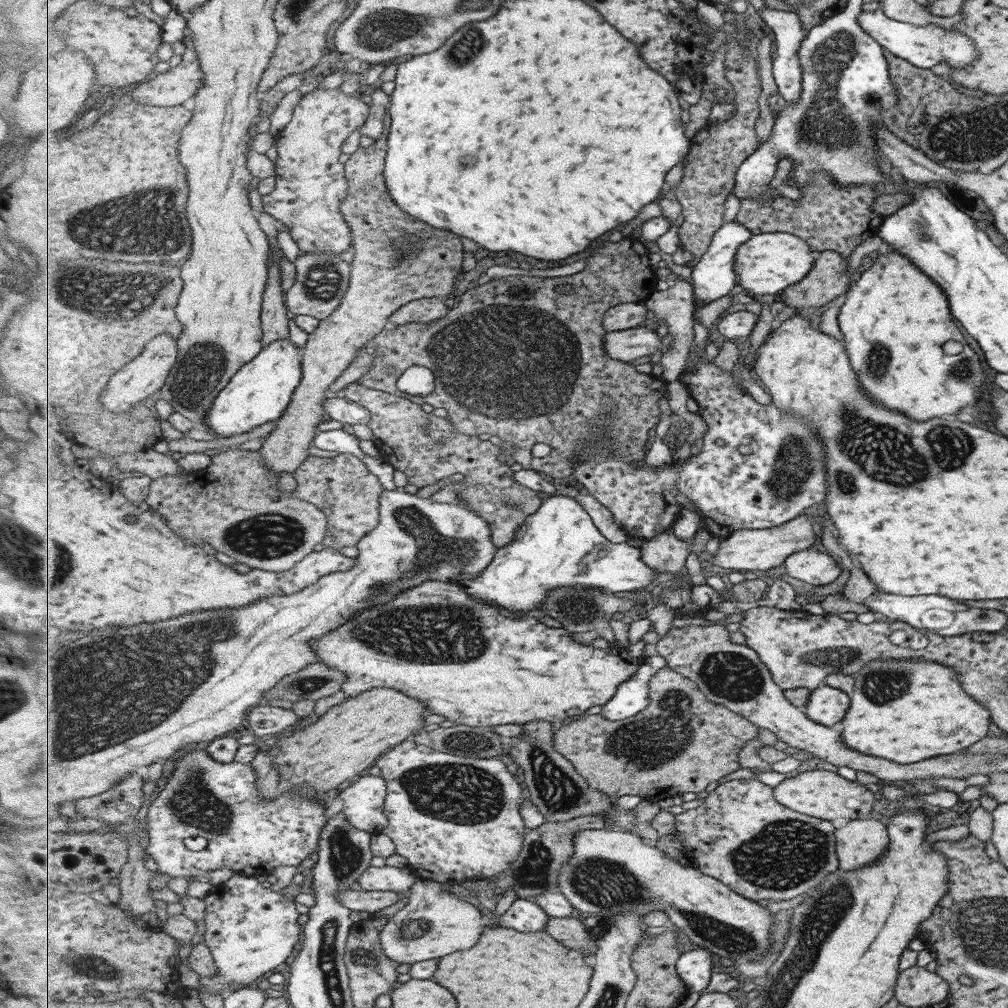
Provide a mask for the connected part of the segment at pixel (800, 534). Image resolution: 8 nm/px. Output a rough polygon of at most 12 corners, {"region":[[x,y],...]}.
{"region":[[801,515],[783,526],[739,530],[707,560],[727,571],[763,572],[817,545]]}

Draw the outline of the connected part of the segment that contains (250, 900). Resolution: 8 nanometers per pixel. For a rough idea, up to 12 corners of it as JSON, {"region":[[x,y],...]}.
{"region":[[233,874],[203,900],[217,976],[254,985],[303,940],[295,901]]}

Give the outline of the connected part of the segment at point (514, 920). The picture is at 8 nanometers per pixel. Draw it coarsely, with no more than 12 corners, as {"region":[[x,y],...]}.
{"region":[[517,898],[497,924],[541,932],[549,915],[541,905]]}

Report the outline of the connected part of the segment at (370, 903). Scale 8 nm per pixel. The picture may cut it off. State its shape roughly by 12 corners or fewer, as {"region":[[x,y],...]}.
{"region":[[363,891],[338,893],[345,908],[370,914],[397,904],[406,895]]}

